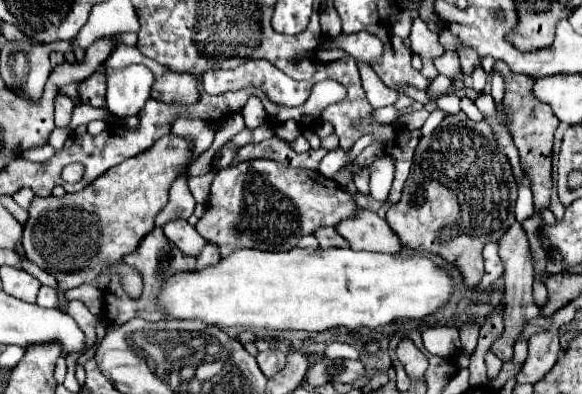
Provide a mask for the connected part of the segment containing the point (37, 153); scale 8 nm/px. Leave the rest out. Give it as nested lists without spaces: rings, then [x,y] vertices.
[[[44,144],[44,146],[36,146],[32,150],[24,150],[18,154],[18,158],[24,158],[24,160],[32,160],[32,162],[46,162],[48,158],[52,158],[54,154],[54,148]]]

